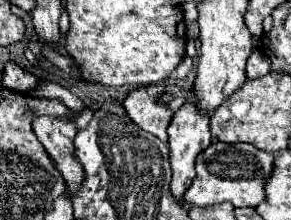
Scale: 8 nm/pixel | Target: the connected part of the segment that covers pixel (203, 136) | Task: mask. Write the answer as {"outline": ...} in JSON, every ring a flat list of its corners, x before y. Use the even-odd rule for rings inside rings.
{"outline":[[189,97,183,107,173,115,173,121,167,129,169,133,169,147,171,147,171,169,173,169,173,181,171,181,171,193,177,201,183,203,183,193,191,185,191,179,195,177,195,159,197,155,211,145,211,133,209,133,209,115,199,115,199,107,195,107,195,97]]}

